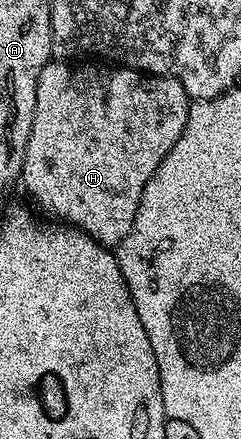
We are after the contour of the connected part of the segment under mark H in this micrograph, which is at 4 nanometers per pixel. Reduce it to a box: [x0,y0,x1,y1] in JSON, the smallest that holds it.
[21,61,192,249]

